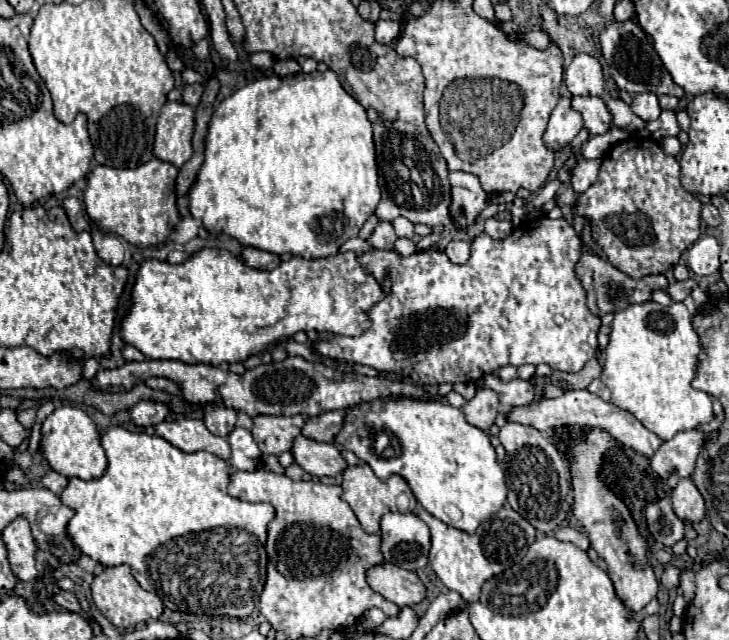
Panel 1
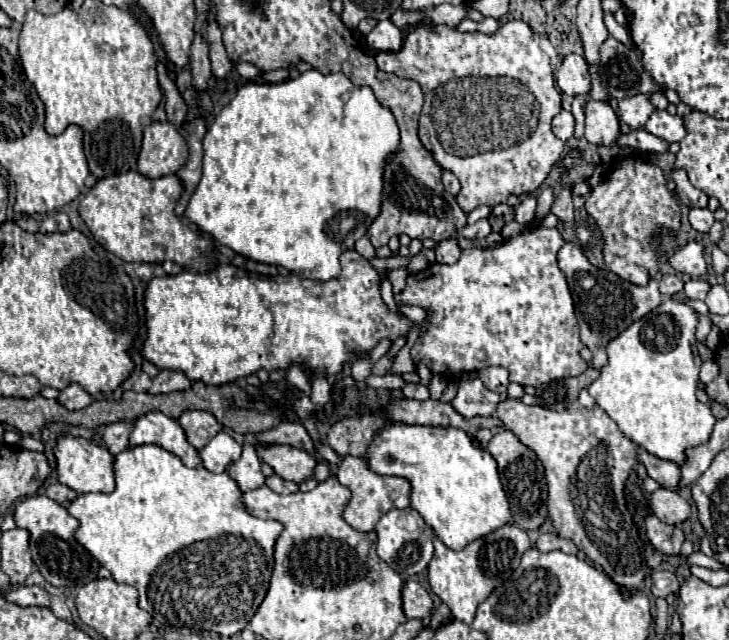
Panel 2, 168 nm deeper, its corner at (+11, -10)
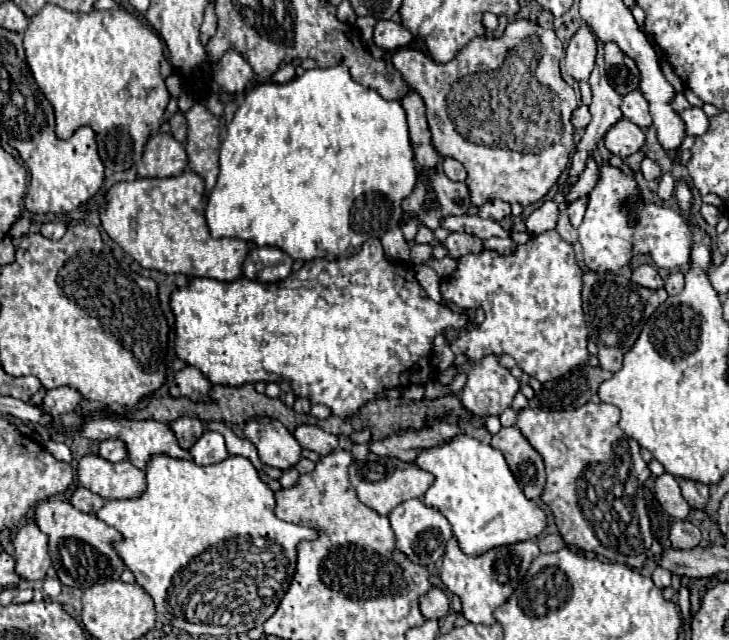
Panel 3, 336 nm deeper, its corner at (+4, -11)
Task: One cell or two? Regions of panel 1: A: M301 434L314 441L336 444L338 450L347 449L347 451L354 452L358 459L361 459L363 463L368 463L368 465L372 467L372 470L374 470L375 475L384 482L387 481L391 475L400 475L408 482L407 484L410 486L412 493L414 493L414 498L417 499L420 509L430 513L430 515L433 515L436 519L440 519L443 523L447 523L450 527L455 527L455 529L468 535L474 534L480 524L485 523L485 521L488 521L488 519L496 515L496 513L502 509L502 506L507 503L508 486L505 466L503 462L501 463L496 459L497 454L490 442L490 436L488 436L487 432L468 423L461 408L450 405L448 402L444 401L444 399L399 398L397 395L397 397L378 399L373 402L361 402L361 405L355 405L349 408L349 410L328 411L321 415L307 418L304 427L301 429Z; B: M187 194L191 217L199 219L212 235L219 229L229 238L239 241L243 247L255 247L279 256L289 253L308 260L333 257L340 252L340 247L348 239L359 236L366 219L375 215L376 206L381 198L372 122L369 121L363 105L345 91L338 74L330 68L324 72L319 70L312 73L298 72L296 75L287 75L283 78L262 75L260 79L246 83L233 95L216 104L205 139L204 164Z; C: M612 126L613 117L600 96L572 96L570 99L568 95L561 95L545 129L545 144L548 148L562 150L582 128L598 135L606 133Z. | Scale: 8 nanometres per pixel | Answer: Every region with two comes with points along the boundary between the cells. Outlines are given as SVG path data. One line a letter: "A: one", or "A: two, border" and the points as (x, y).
A: two, border (347, 410), (339, 432), (335, 436), (335, 443)
B: one
C: two, border (571, 99), (570, 103), (580, 113), (584, 127)

